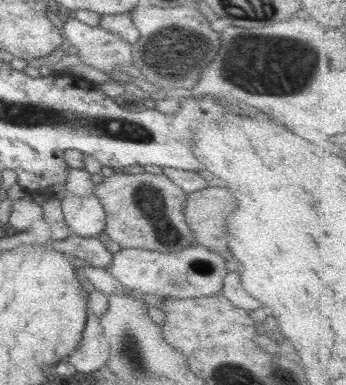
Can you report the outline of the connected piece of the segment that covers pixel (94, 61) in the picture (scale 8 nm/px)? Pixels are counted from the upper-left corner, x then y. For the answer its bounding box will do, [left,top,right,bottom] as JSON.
[62,16,131,75]

